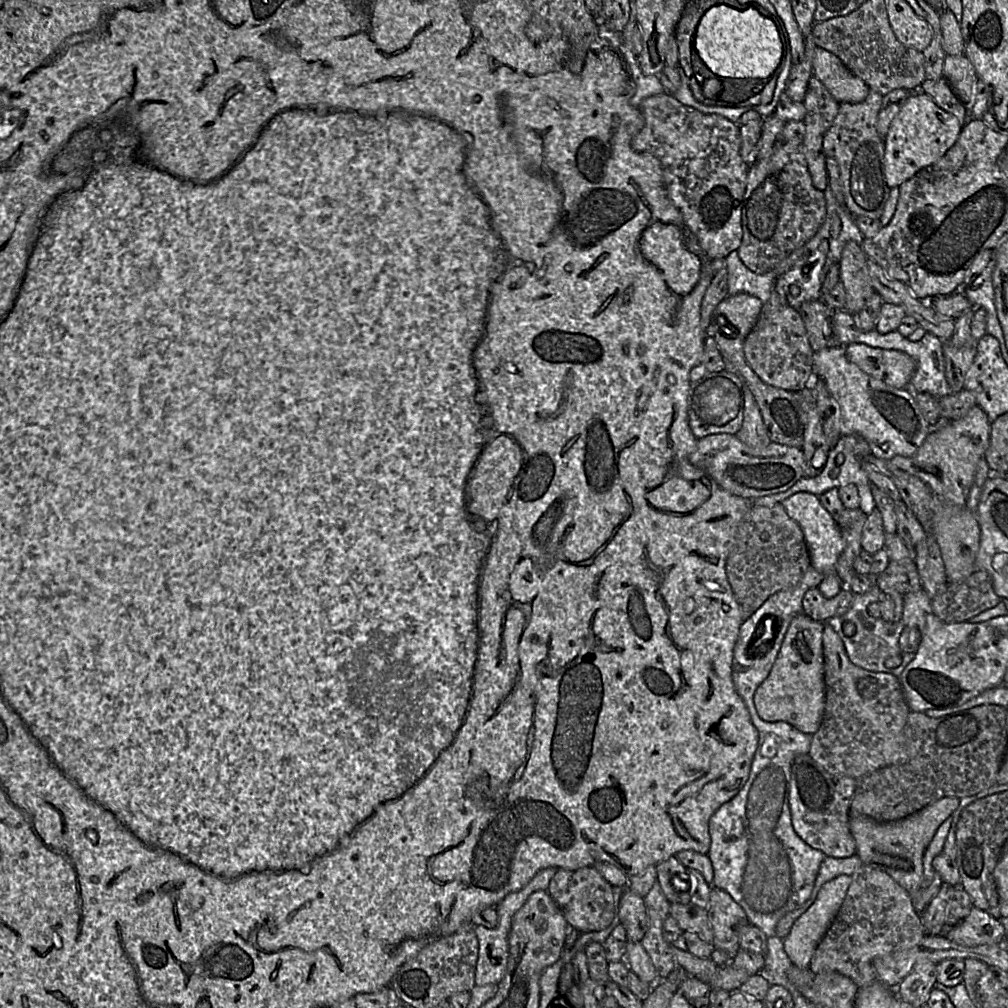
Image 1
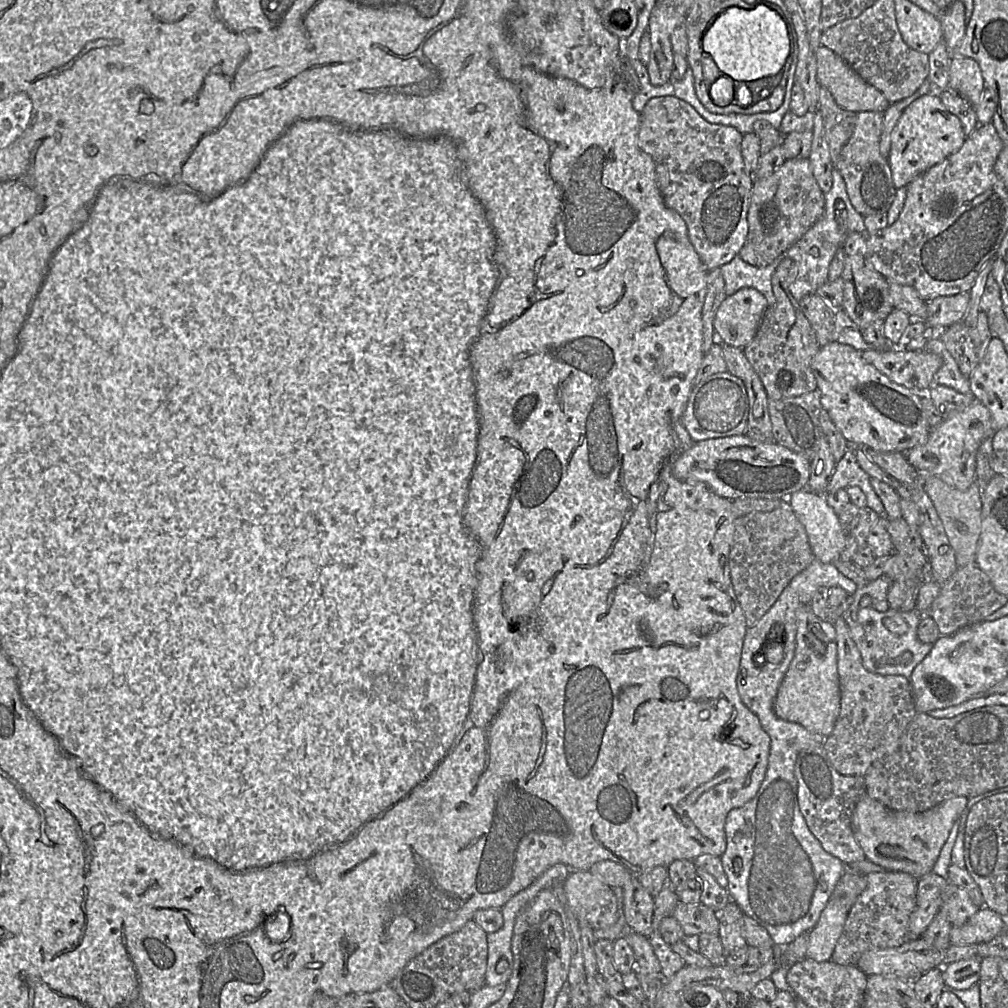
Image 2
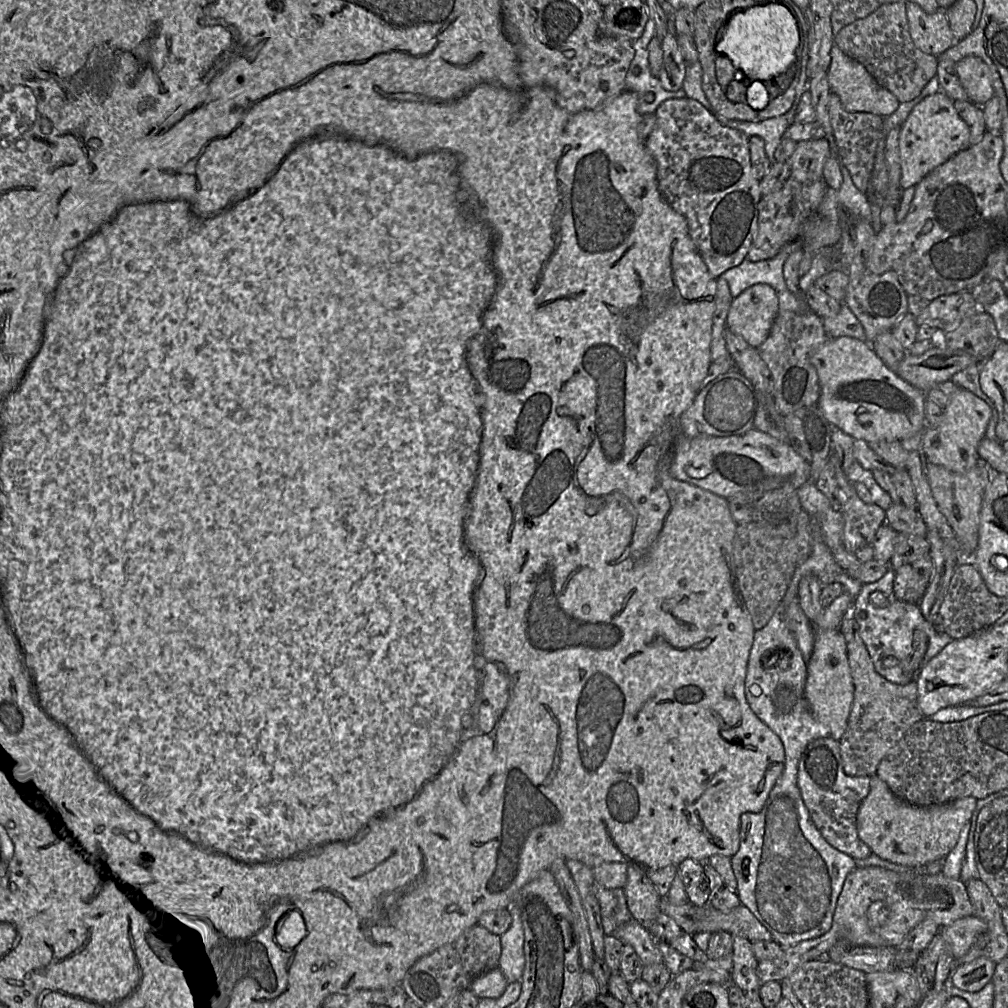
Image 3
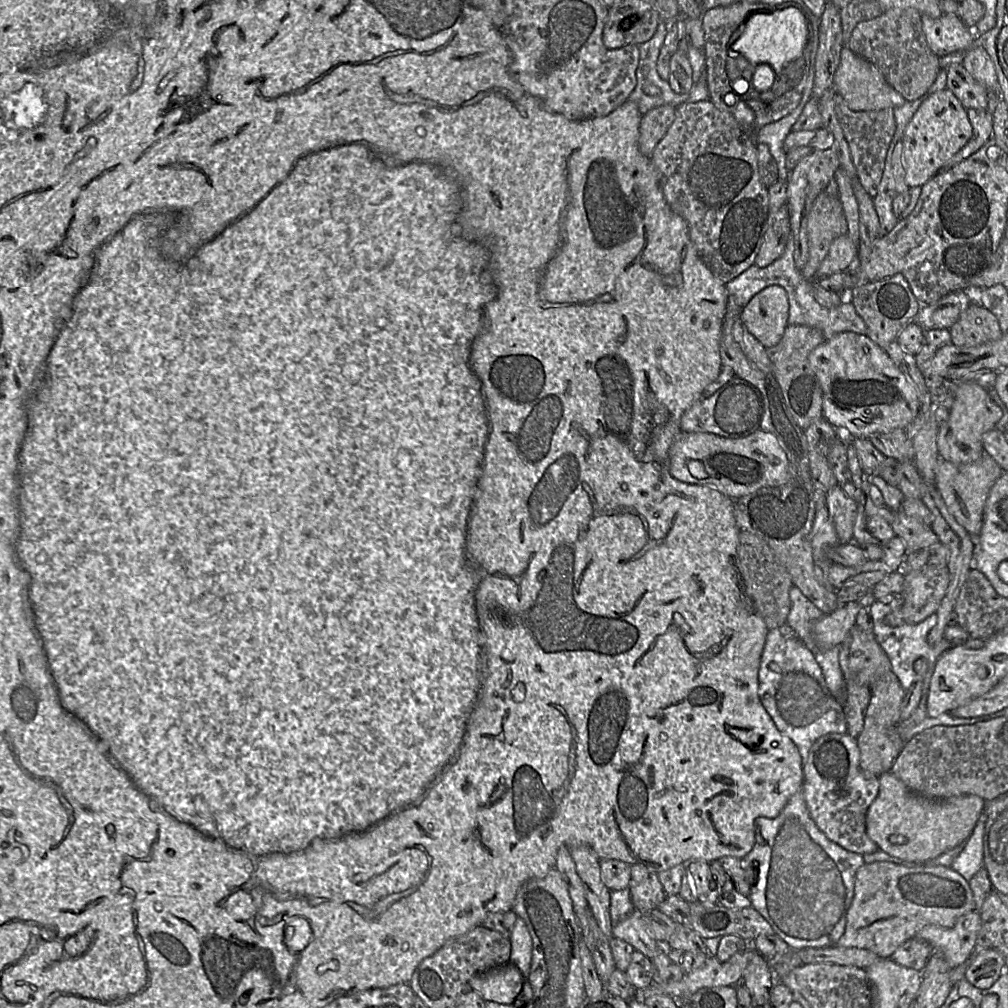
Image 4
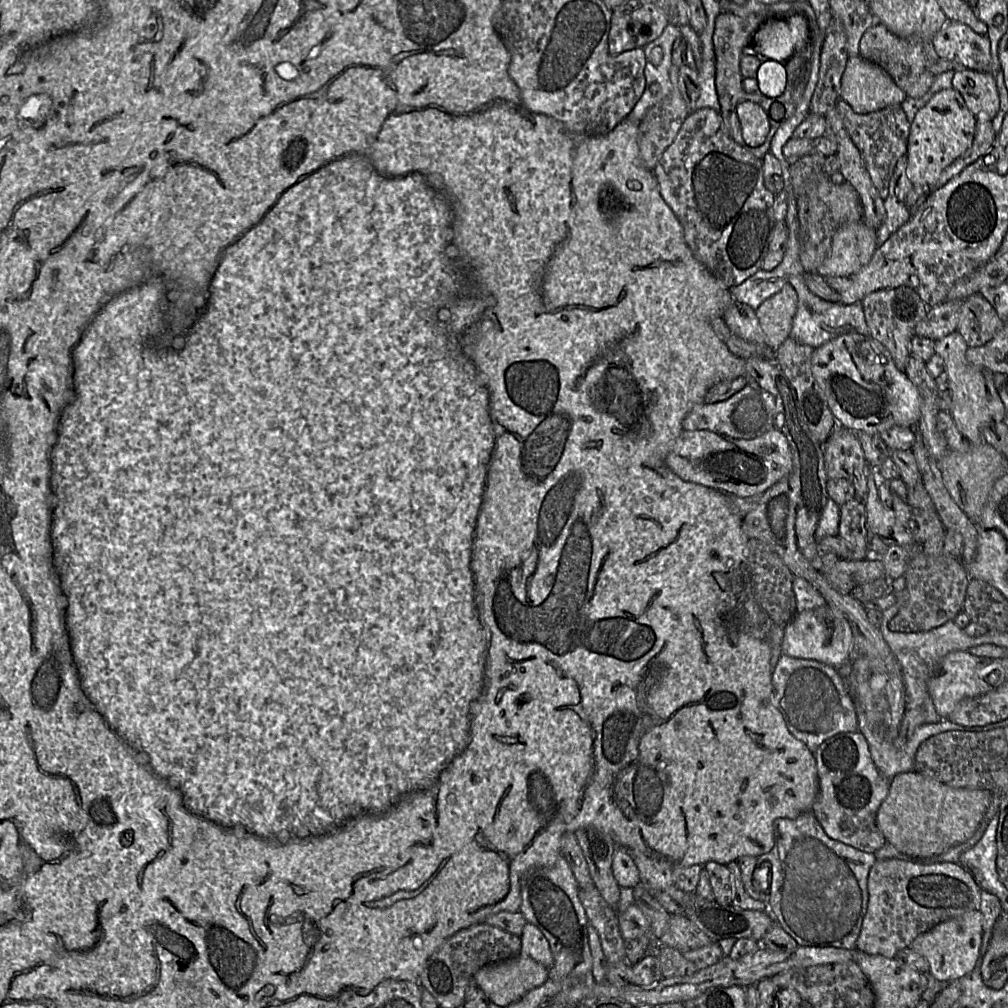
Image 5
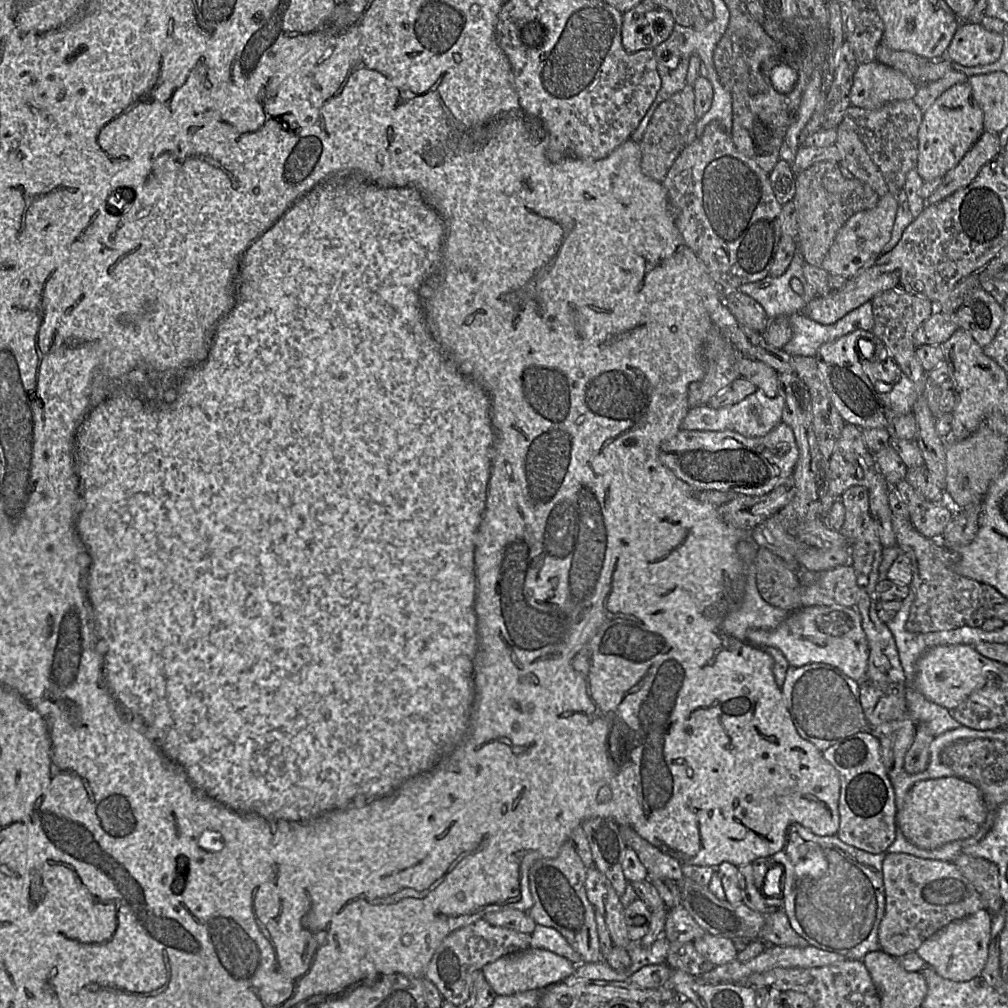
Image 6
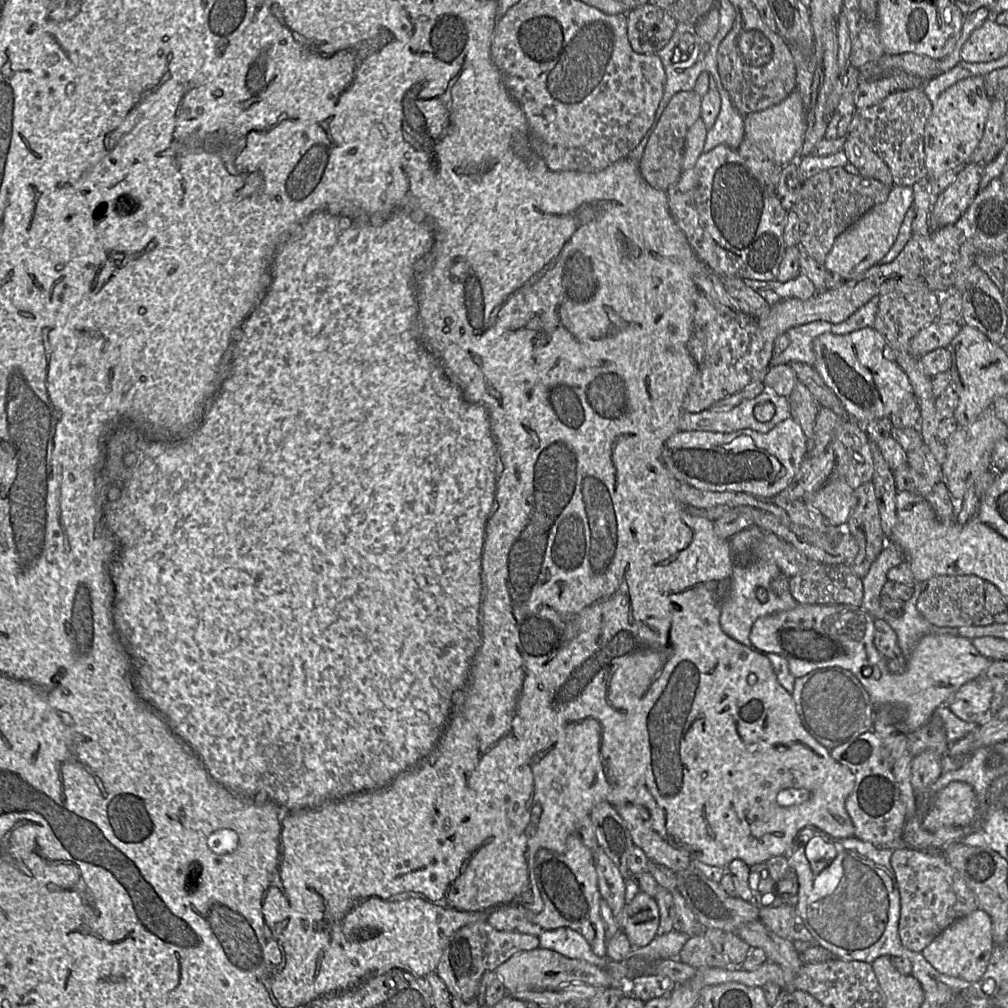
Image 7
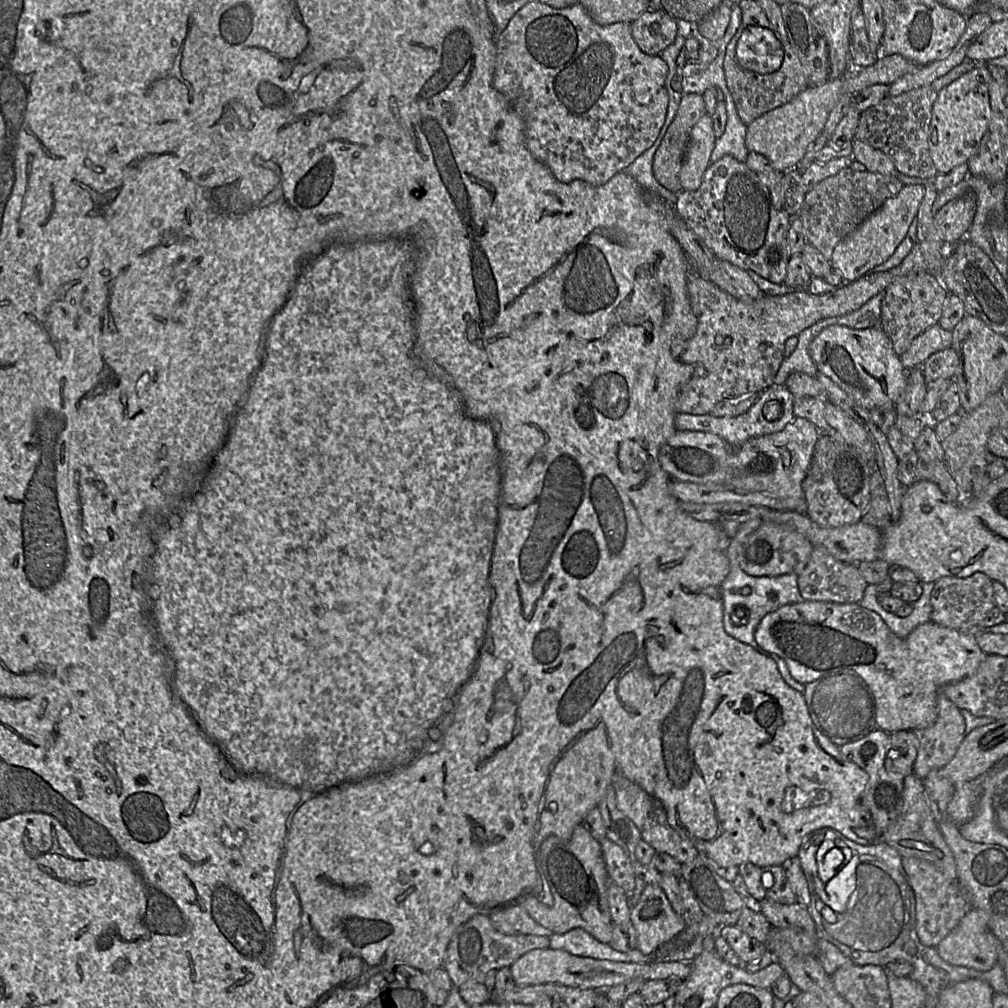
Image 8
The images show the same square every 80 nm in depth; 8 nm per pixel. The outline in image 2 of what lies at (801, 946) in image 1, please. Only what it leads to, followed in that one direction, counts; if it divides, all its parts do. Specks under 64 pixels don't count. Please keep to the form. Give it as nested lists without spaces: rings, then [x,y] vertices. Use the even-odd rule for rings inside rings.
[[[835,889],[818,923],[807,933],[807,959],[817,962],[830,961],[836,943],[843,932],[848,908],[841,903],[840,896],[833,896],[834,892]]]

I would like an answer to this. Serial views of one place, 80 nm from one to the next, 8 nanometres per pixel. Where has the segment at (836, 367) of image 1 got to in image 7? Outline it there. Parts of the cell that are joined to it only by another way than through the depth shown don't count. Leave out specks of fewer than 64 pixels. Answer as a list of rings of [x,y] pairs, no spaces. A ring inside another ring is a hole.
[[[874,328],[846,334],[823,333],[813,341],[814,369],[835,393],[849,416],[862,426],[872,420],[890,417],[913,397],[913,387],[903,369],[892,359],[892,350]]]

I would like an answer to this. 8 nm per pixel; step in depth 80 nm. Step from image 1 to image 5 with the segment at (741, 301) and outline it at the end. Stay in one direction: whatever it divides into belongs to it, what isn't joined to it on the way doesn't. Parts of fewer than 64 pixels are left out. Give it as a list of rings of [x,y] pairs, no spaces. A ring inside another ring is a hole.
[[[786,283],[775,295],[766,299],[755,311],[769,349],[777,349],[792,331],[797,309],[797,293]]]

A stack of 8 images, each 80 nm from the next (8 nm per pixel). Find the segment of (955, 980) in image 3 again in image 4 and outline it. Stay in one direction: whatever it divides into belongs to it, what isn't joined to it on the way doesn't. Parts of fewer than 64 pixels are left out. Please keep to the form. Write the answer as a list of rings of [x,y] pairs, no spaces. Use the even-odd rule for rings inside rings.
[[[996,950],[979,954],[965,972],[965,979],[978,989],[989,989],[1007,971],[1005,959]]]

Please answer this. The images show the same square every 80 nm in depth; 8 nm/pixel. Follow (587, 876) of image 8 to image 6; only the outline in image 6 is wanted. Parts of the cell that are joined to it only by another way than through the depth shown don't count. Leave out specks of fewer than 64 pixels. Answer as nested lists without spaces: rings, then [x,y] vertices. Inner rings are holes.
[[[566,841],[558,856],[537,860],[529,870],[529,889],[533,905],[528,915],[537,924],[556,929],[580,954],[582,963],[602,960],[596,913],[589,902],[585,889],[587,868],[569,841]]]

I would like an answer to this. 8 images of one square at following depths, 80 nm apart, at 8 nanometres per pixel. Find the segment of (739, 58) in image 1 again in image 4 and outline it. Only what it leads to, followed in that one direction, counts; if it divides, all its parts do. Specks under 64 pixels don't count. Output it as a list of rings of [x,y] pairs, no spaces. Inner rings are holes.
[[[785,7],[764,10],[770,10],[770,13],[762,12],[751,15],[742,26],[742,29],[733,33],[730,39],[730,49],[745,57],[755,66],[758,64],[770,65],[777,74],[785,62],[801,55],[807,37],[807,23],[805,17],[797,8]]]

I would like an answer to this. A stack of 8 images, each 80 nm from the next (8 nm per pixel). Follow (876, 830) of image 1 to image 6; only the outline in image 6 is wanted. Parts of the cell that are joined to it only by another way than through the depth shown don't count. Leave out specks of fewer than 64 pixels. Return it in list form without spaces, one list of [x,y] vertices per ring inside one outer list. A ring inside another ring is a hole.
[[[958,777],[916,782],[897,808],[896,825],[910,843],[932,850],[946,843],[974,836],[986,818],[986,806],[979,787]]]

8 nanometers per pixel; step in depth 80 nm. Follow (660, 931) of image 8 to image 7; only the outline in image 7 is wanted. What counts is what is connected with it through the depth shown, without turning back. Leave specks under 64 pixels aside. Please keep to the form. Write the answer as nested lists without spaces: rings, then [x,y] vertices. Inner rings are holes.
[[[639,891],[625,906],[619,928],[626,933],[633,947],[644,947],[657,936],[659,922],[659,907],[655,898]]]

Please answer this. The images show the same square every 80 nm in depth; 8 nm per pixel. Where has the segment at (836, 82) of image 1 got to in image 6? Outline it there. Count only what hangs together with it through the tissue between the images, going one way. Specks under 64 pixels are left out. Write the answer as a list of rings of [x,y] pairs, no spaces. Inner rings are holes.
[[[872,61],[858,64],[849,97],[853,106],[870,110],[893,101],[912,99],[917,91],[918,86],[902,72]]]

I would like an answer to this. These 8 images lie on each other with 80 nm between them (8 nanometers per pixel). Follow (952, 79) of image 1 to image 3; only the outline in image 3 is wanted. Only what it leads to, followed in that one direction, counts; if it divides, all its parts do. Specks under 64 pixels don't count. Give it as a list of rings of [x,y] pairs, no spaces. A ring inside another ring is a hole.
[[[967,56],[956,62],[955,66],[969,101],[977,106],[983,106],[995,96],[990,67],[982,58]]]

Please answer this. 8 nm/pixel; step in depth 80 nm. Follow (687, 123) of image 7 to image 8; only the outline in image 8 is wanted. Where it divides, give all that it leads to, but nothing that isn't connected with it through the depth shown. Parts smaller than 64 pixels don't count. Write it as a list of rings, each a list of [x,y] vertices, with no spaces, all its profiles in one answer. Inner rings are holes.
[[[685,94],[654,154],[653,175],[658,183],[670,192],[678,193],[682,190],[680,169],[689,142],[689,135],[695,123],[705,113],[705,101],[701,95]]]

